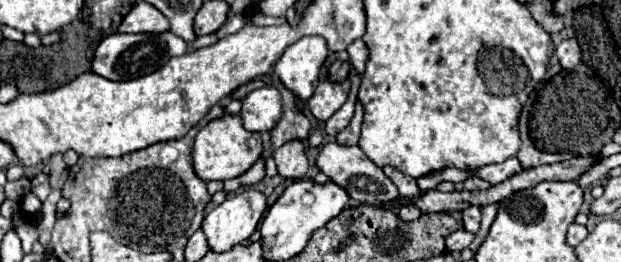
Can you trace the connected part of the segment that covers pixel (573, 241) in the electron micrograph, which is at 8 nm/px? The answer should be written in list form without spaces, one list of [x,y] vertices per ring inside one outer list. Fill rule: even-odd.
[[[572,224],[570,228],[568,228],[568,244],[570,246],[578,246],[584,238],[588,236],[588,230],[586,230],[586,226],[582,226],[582,224]]]

